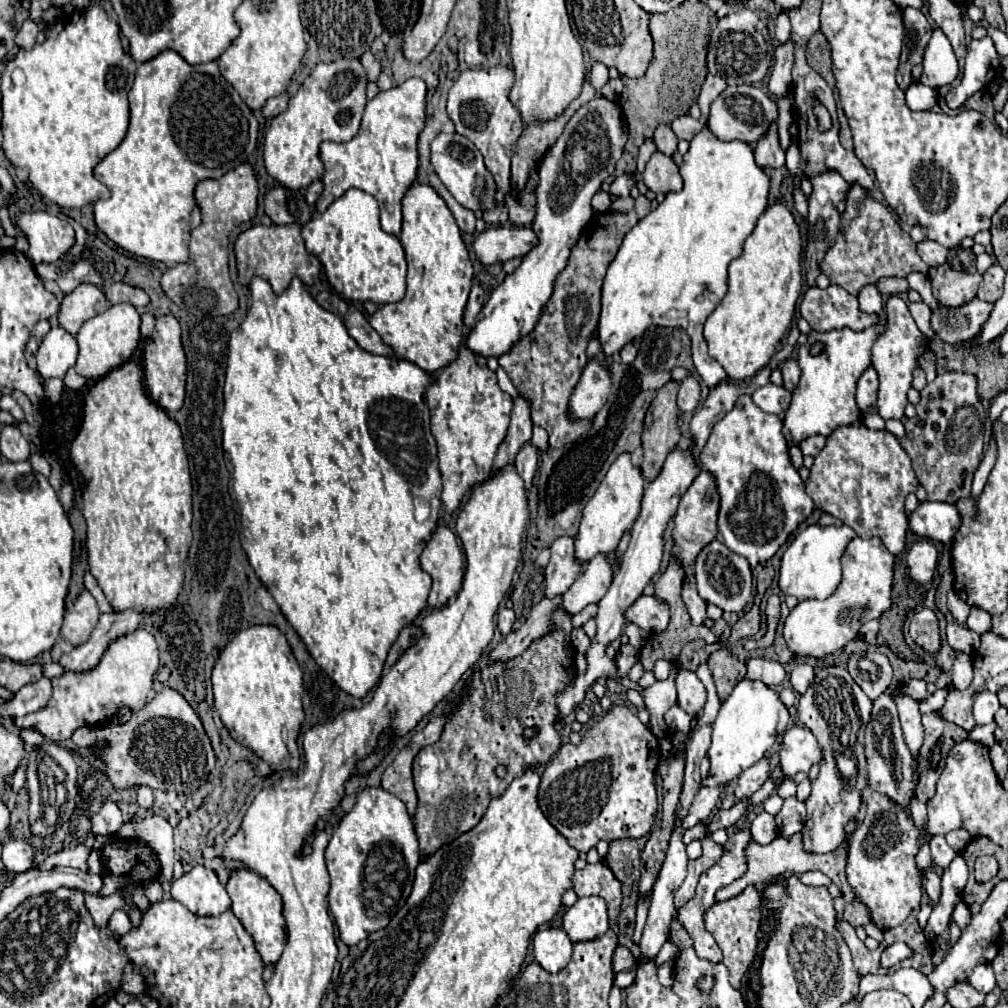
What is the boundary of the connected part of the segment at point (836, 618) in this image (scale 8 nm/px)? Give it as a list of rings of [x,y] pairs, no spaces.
[[[854,538],[842,554],[842,582],[826,600],[802,600],[784,622],[784,640],[796,658],[826,658],[842,650],[860,632],[860,626],[872,618],[880,618],[890,608],[894,556],[882,540]]]

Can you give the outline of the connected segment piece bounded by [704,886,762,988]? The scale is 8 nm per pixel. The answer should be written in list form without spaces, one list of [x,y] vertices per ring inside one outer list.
[[[748,886],[742,894],[738,894],[732,900],[716,902],[704,916],[706,930],[714,936],[716,944],[720,946],[720,950],[724,954],[724,964],[730,972],[730,984],[734,984],[734,988],[740,988],[740,980],[744,978],[744,974],[748,972],[748,968],[756,956],[754,934],[758,930],[760,918],[762,918],[762,894],[754,886]]]

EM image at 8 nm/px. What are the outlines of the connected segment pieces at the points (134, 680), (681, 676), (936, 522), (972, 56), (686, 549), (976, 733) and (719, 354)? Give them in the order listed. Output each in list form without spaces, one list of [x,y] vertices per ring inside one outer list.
[[[138,628],[118,640],[114,640],[96,668],[86,672],[64,672],[52,678],[52,696],[38,712],[14,718],[16,728],[34,728],[42,732],[48,742],[70,740],[76,728],[102,726],[110,718],[114,720],[118,710],[130,708],[132,712],[146,706],[154,672],[158,670],[158,646],[150,632]]]
[[[684,668],[678,670],[676,692],[678,692],[678,706],[684,712],[688,712],[690,716],[696,716],[702,712],[706,704],[706,688],[694,672],[684,670]]]
[[[922,502],[910,516],[908,516],[908,530],[938,540],[942,544],[950,544],[954,532],[960,526],[960,514],[956,506],[944,502]]]
[[[986,36],[982,40],[972,40],[968,44],[968,56],[964,64],[964,82],[970,78],[972,90],[986,88],[996,78],[996,72],[990,64],[1000,64],[992,38]]]
[[[702,470],[692,486],[686,490],[686,494],[680,498],[680,506],[674,516],[674,530],[672,530],[672,540],[674,540],[674,556],[682,560],[682,568],[692,568],[696,556],[700,550],[710,544],[716,536],[716,514],[718,514],[718,492],[716,484],[710,472]]]
[[[994,722],[992,724],[986,724],[986,726],[978,726],[978,728],[974,728],[972,732],[970,732],[970,736],[968,738],[972,738],[972,740],[976,740],[976,742],[980,742],[980,744],[984,744],[984,746],[992,746],[994,744]]]
[[[784,204],[770,206],[744,244],[740,258],[728,266],[728,294],[708,316],[704,338],[708,354],[722,364],[734,382],[754,378],[774,356],[776,344],[792,324],[802,290],[800,232]]]

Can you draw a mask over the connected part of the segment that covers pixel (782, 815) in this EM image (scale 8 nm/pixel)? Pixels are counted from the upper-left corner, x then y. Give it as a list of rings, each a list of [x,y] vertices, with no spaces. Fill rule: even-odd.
[[[796,796],[786,798],[782,810],[776,814],[776,824],[778,824],[780,836],[786,836],[786,840],[790,840],[790,836],[802,832],[804,822],[806,822],[804,802],[800,802]]]

